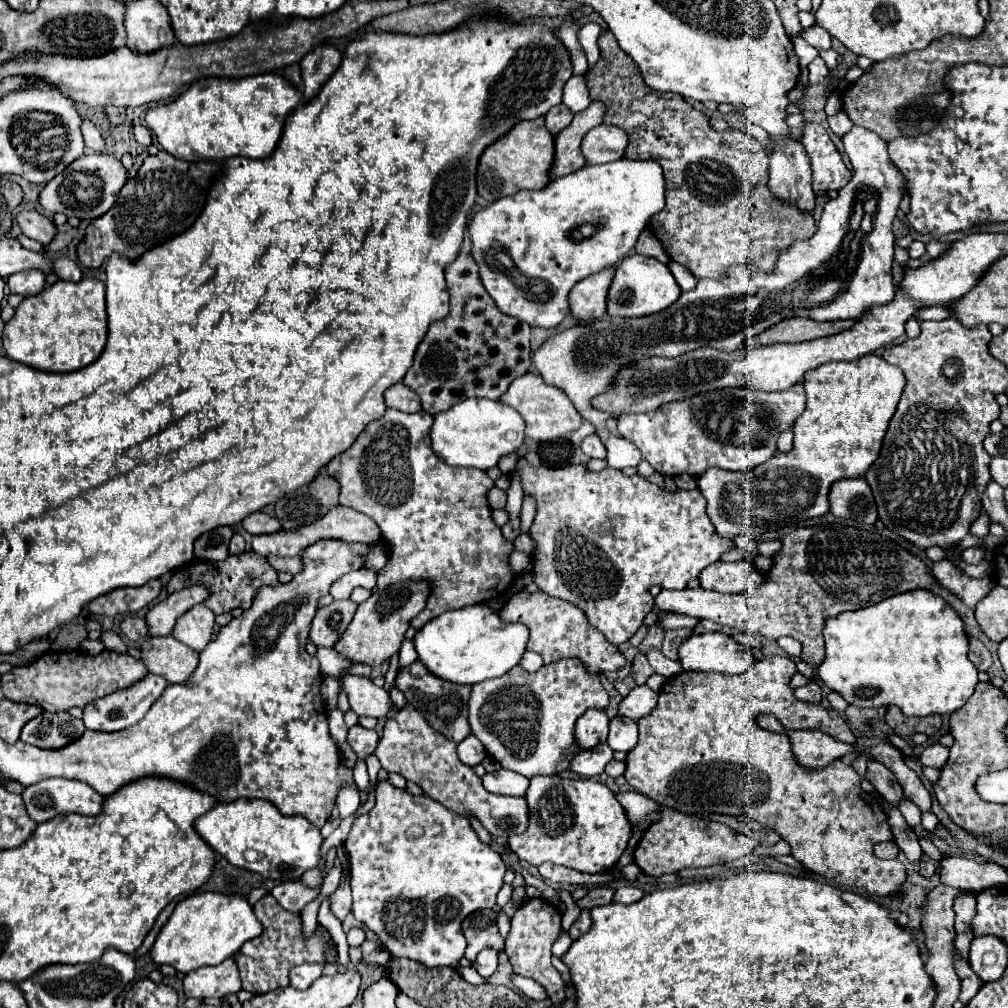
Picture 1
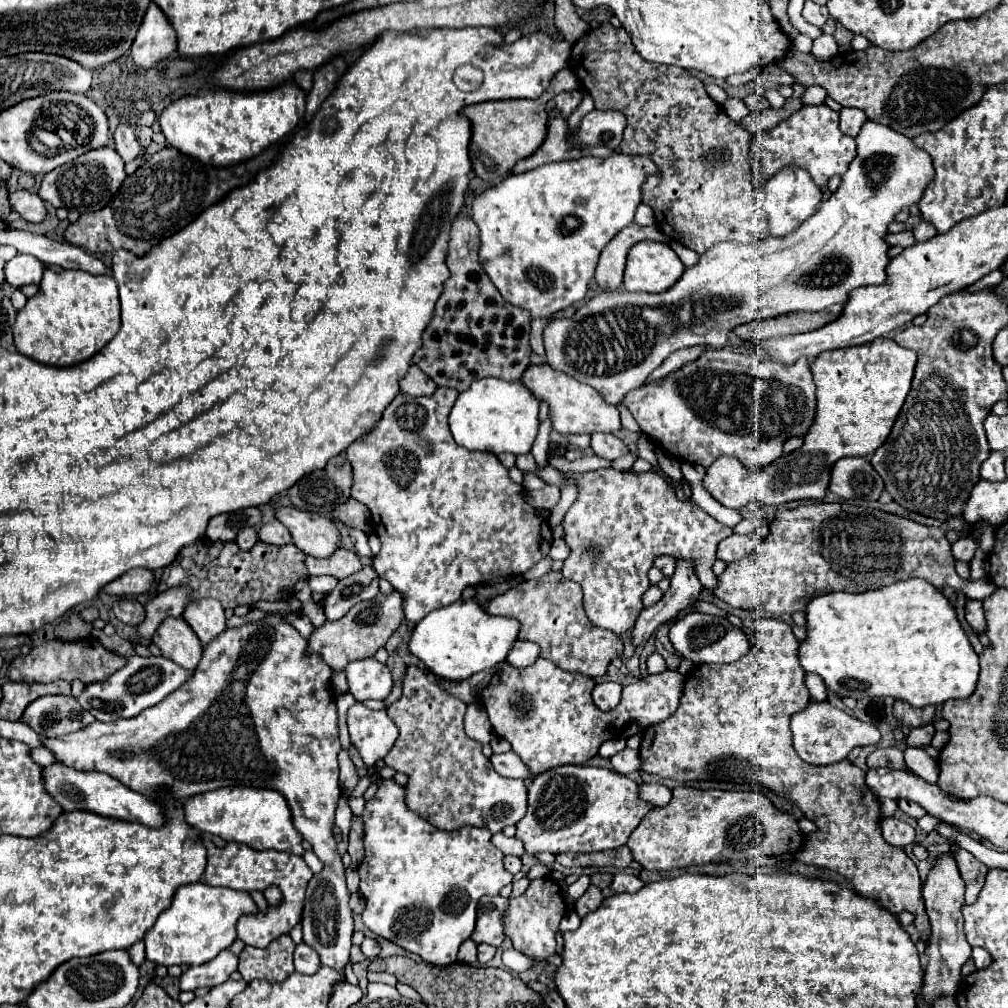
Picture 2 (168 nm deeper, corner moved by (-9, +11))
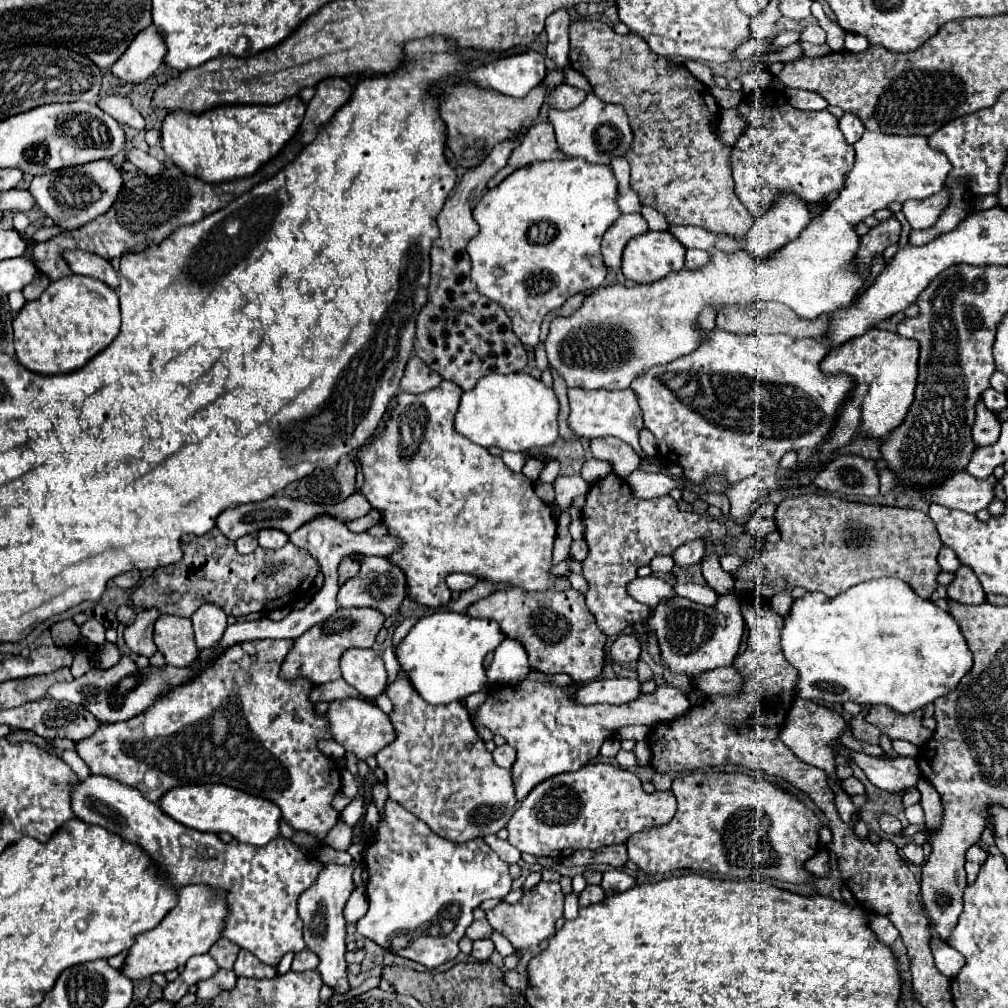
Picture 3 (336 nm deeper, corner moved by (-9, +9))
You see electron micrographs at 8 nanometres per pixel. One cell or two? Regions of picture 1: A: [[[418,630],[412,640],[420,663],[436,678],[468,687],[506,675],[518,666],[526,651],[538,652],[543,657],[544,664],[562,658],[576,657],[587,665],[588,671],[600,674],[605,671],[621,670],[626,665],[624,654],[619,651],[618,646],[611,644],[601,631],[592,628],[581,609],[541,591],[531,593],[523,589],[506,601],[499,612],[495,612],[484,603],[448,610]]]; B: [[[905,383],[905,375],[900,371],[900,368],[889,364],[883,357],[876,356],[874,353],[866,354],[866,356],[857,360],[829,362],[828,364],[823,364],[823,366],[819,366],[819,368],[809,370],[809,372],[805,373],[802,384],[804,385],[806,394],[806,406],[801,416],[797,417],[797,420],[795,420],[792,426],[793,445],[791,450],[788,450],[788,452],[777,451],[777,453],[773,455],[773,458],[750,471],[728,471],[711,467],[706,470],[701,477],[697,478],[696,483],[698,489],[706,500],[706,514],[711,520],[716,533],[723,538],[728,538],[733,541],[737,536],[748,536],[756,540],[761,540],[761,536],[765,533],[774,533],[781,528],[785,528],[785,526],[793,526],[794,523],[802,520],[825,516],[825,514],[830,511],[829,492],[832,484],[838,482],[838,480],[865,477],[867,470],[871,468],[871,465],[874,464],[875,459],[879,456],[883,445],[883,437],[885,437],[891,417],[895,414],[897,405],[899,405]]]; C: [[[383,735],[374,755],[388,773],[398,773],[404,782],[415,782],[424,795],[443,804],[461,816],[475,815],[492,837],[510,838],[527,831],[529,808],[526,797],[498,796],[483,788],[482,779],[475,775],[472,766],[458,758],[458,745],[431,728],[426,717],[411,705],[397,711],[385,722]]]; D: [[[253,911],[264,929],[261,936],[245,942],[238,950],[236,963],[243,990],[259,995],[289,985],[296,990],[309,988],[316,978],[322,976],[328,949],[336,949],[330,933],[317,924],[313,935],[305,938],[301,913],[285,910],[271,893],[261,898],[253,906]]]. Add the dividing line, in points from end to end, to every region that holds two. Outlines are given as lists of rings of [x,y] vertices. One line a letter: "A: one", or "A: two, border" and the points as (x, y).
A: two, border (498, 612), (506, 621), (520, 622), (526, 627), (529, 633), (526, 650)
B: one
C: one
D: two, border (322, 965), (318, 962), (305, 962), (294, 965), (288, 971), (290, 984)

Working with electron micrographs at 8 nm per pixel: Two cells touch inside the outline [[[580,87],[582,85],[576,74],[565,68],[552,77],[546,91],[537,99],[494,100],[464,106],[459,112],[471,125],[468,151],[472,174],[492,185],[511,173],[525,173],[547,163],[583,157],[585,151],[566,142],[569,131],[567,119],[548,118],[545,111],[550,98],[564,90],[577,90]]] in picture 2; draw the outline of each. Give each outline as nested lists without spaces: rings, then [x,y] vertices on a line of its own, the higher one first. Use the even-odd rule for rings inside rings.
[[[565,68],[552,77],[546,91],[537,99],[494,100],[464,106],[459,112],[471,125],[468,151],[472,174],[490,185],[505,179],[517,161],[535,153],[544,142],[549,120],[545,111],[548,100],[564,90],[577,90],[580,87],[582,85],[576,74]]]
[[[561,117],[549,118],[546,137],[535,153],[517,161],[511,173],[519,174],[539,168],[541,165],[558,161],[566,161],[583,157],[585,151],[572,147],[566,142],[569,131],[567,119]]]

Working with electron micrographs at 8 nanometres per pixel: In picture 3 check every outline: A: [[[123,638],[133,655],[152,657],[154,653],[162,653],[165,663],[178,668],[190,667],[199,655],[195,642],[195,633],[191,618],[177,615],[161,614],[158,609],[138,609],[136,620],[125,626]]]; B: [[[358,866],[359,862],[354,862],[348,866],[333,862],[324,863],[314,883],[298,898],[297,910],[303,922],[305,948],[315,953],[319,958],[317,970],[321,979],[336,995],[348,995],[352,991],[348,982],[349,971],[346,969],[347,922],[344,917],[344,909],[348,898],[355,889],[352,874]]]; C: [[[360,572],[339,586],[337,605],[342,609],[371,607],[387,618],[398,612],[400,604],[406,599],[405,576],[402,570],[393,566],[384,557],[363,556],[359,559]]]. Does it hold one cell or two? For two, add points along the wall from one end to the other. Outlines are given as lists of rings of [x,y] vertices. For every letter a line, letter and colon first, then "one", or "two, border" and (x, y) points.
A: two, border (161, 614), (156, 619), (152, 631), (153, 643), (157, 651)
B: one
C: one

